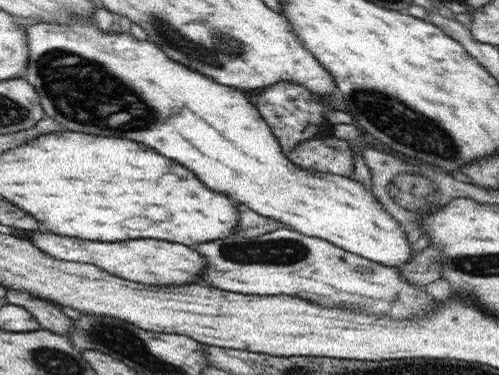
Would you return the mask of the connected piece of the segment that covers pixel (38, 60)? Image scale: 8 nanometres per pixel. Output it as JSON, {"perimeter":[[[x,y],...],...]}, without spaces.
{"perimeter":[[[94,18],[81,19],[80,21],[73,20],[70,25],[42,22],[36,25],[28,25],[26,30],[28,30],[28,46],[30,46],[32,54],[30,54],[30,62],[28,62],[28,68],[24,71],[22,78],[28,80],[30,85],[34,84],[33,88],[36,88],[36,92],[40,96],[44,112],[50,118],[54,118],[58,124],[62,124],[64,128],[68,128],[72,132],[94,134],[94,136],[116,136],[116,138],[130,138],[130,140],[142,142],[146,146],[154,148],[156,152],[160,152],[160,154],[164,154],[164,156],[168,156],[168,158],[172,158],[172,160],[188,166],[192,172],[196,172],[196,176],[206,186],[212,186],[214,190],[220,190],[220,192],[228,194],[230,198],[236,198],[238,202],[250,206],[258,214],[277,220],[284,227],[296,229],[296,231],[302,234],[312,235],[313,237],[332,242],[333,245],[339,246],[341,249],[378,262],[378,264],[398,267],[402,265],[402,262],[408,262],[412,258],[412,246],[410,246],[410,242],[408,242],[402,226],[380,206],[378,199],[374,198],[373,191],[370,191],[368,187],[358,182],[354,177],[351,178],[328,172],[314,172],[314,170],[306,170],[300,168],[300,166],[296,166],[287,156],[284,156],[278,138],[274,136],[266,120],[261,118],[261,114],[256,106],[248,101],[248,98],[244,96],[244,93],[240,89],[220,85],[218,82],[212,81],[208,76],[204,76],[204,74],[192,70],[192,68],[188,68],[188,66],[184,66],[184,64],[180,64],[180,62],[176,62],[172,58],[168,58],[160,50],[158,44],[154,44],[154,42],[148,40],[138,40],[130,32],[119,32],[117,29],[113,32],[102,32],[98,28],[98,24],[94,21]]]}

